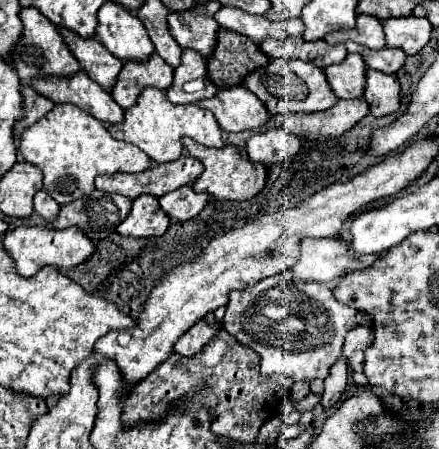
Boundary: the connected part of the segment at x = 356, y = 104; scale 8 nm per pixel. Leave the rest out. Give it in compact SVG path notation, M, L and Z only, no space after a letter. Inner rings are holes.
M339 100L331 110L311 114L291 114L285 128L305 140L339 138L351 130L361 118L369 114L367 102L361 100Z

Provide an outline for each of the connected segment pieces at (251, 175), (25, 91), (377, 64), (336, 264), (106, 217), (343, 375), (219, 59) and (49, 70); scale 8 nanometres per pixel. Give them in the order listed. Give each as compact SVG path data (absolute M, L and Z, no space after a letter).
M183 138L183 146L189 156L197 158L205 166L203 174L193 184L195 192L207 192L207 194L215 196L217 200L251 200L253 196L257 196L263 190L265 178L267 178L267 168L243 158L235 146L227 144L223 148L207 148L207 146L197 144L191 138Z
M21 86L21 94L23 94L23 100L25 100L25 116L23 116L23 120L19 120L17 124L15 124L15 136L19 136L23 130L25 130L25 126L31 126L31 124L35 124L37 120L41 120L55 104L49 100L49 98L45 98L45 96L41 96L41 94L37 94L31 86Z
M351 40L345 44L345 48L347 48L347 52L361 54L369 68L381 70L381 72L385 72L385 74L397 74L397 70L405 64L405 58L407 58L403 50L393 50L393 48L369 50L369 48L365 48L365 46L357 46L357 44L351 42Z
M305 238L301 242L301 258L293 266L293 276L305 282L329 282L355 270L375 264L381 254L355 258L353 250L339 238Z
M95 190L91 196L79 198L65 204L53 222L55 230L77 226L91 240L103 240L117 230L117 226L127 218L131 210L131 200L119 194L107 194Z
M339 358L339 364L335 368L331 368L331 374L325 380L325 392L321 396L321 406L325 410L337 406L341 402L341 396L347 388L347 380L349 380L349 368L347 368L347 360Z
M221 30L213 56L207 60L211 82L223 90L243 84L243 80L257 68L269 64L267 54L257 50L253 42L237 32Z
M23 8L19 12L19 18L23 22L23 36L13 52L13 66L21 78L21 82L29 82L37 76L57 76L57 78L71 78L81 68L79 62L75 62L75 56L67 50L67 44L63 42L57 26L53 26L39 10L35 8Z

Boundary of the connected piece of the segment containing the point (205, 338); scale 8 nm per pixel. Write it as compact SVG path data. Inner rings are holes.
M201 320L175 342L173 352L179 356L195 356L217 334L217 330L219 330L219 324L209 326L205 320Z

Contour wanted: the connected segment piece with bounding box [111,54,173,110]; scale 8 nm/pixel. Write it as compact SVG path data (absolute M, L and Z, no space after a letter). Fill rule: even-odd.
M151 54L147 62L127 62L123 66L111 96L123 110L127 110L135 106L137 96L143 92L143 88L153 86L165 92L171 80L173 68L159 54Z

